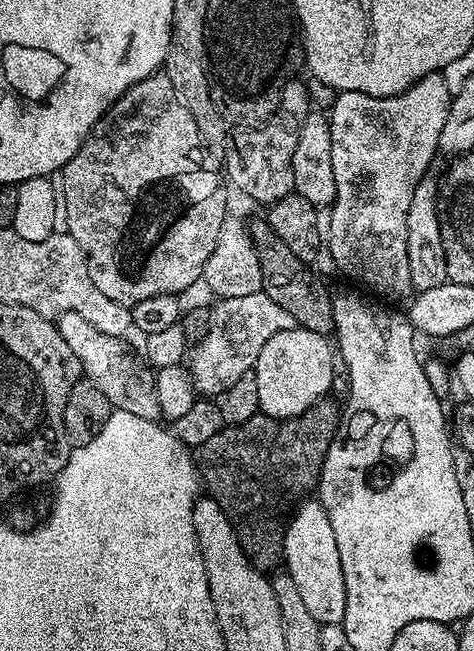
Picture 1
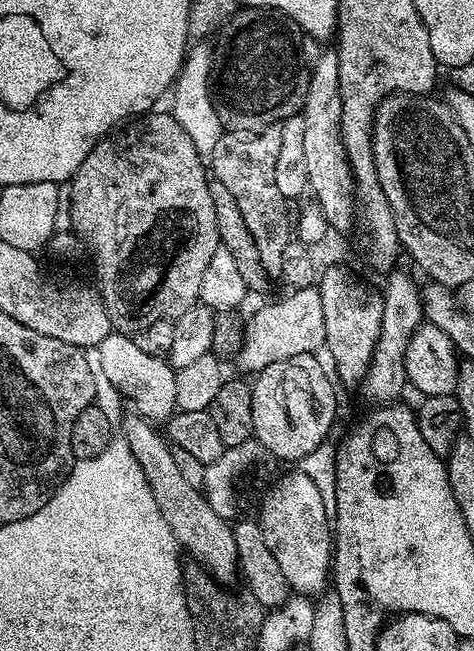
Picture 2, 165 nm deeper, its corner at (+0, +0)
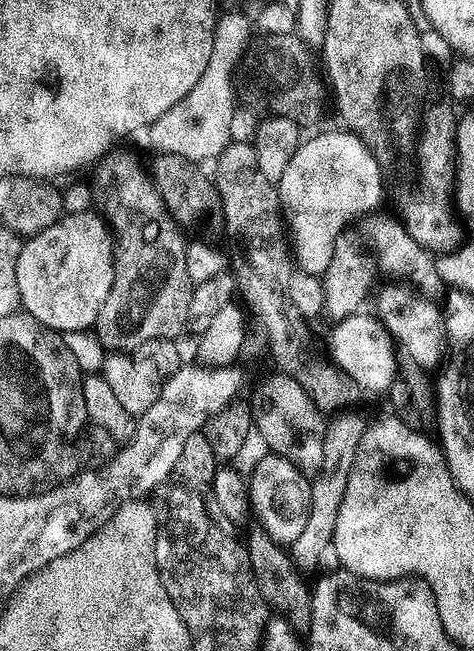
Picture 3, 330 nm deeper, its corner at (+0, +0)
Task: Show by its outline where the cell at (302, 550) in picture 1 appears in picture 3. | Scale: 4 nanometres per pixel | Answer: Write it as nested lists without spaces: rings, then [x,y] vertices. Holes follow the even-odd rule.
[[[268,455],[262,458],[262,462],[258,462],[258,466],[254,466],[254,470],[247,477],[248,497],[252,503],[252,516],[257,520],[259,527],[266,530],[266,534],[270,538],[276,540],[281,546],[291,546],[292,543],[302,534],[302,530],[306,527],[306,517],[310,514],[310,486],[311,479],[305,476],[303,472],[298,470],[298,466],[294,466],[294,462],[290,462],[281,456]]]

